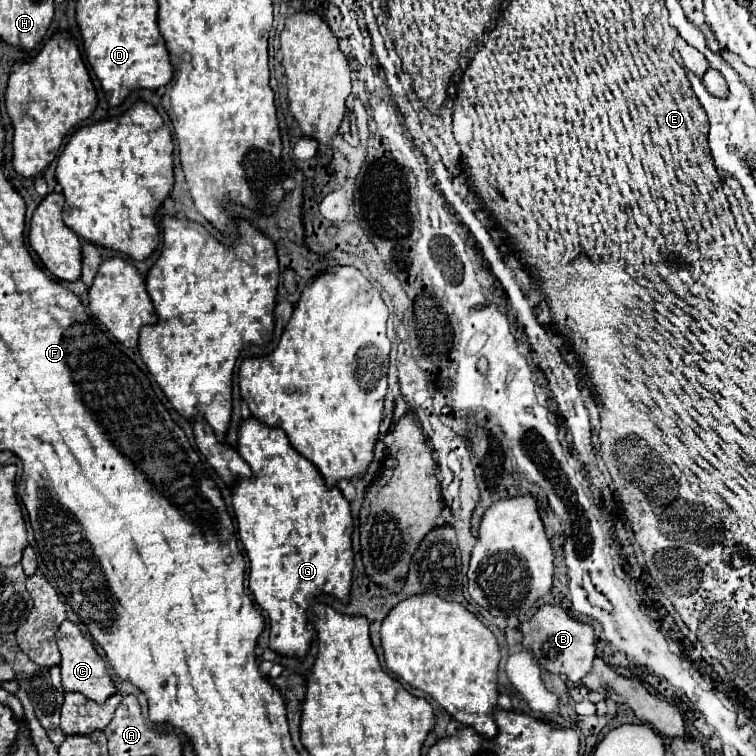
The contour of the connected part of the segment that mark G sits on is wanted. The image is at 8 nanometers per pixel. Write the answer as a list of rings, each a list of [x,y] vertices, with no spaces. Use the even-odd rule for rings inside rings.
[[[250,418],[242,422],[238,434],[238,452],[252,470],[252,478],[242,478],[232,490],[238,534],[244,544],[244,552],[250,558],[248,588],[252,590],[258,606],[264,608],[270,616],[270,650],[282,656],[304,658],[312,642],[306,616],[310,600],[320,594],[330,594],[344,604],[350,602],[354,568],[354,552],[350,540],[354,522],[350,514],[350,504],[338,488],[326,488],[318,468],[294,450],[284,430],[268,428],[256,418]]]

